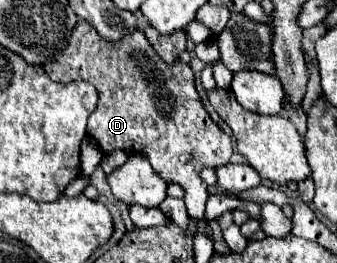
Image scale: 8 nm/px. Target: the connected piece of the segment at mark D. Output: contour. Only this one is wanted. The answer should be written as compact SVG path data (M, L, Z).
M82 21L74 27L68 47L46 61L44 69L60 83L74 79L92 83L98 89L100 101L88 119L88 135L104 153L116 149L144 153L164 181L174 181L184 189L190 219L204 227L206 237L212 237L212 229L204 217L208 191L200 171L226 165L232 155L232 141L212 121L200 95L196 95L190 65L182 61L174 61L172 65L164 63L140 29L130 31L120 41L106 41L88 21Z

